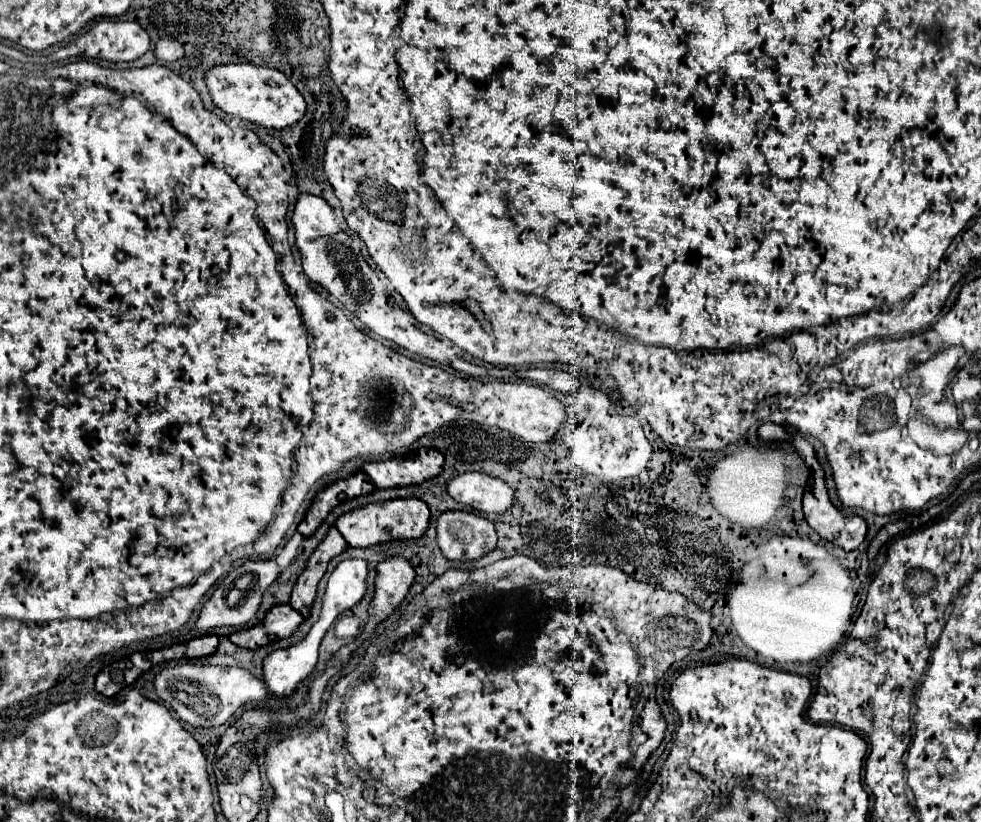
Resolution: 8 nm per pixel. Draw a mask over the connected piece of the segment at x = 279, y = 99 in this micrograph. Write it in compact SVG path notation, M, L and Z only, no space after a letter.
M253 64L217 66L207 72L205 82L215 106L219 106L223 112L231 116L239 116L265 128L287 128L291 124L297 124L307 112L303 96L289 82L289 78L283 72L267 66L253 66Z

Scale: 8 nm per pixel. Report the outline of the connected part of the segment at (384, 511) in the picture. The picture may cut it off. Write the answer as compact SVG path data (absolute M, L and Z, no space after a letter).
M399 498L393 502L369 504L353 512L347 512L341 518L337 518L335 526L341 532L341 536L347 540L347 544L353 548L369 548L375 544L391 542L391 540L413 540L425 534L429 526L429 508L423 500Z

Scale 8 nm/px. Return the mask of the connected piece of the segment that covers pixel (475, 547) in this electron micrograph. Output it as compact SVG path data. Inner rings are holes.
M443 512L437 520L437 544L447 560L471 562L497 544L495 526L473 512Z

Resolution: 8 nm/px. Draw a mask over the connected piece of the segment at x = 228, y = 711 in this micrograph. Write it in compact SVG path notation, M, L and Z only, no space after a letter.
M175 664L155 676L155 690L159 698L169 704L177 716L193 728L227 726L229 718L249 702L263 706L267 690L261 680L243 668L201 666L201 664Z

